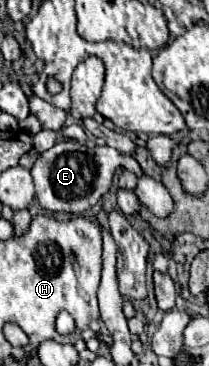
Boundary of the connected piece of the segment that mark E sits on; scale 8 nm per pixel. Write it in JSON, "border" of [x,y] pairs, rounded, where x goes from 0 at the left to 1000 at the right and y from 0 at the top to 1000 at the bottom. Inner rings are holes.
{"border":[[[297,380],[249,407],[211,413],[153,456],[172,544],[239,582],[402,582],[526,516],[574,440],[584,418],[517,396],[411,402]]]}

